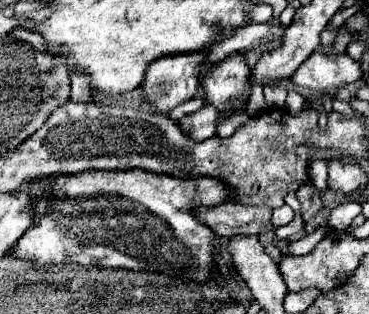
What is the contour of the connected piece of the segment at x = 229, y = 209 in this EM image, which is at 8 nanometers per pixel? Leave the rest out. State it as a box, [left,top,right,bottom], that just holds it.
[195,202,271,238]

